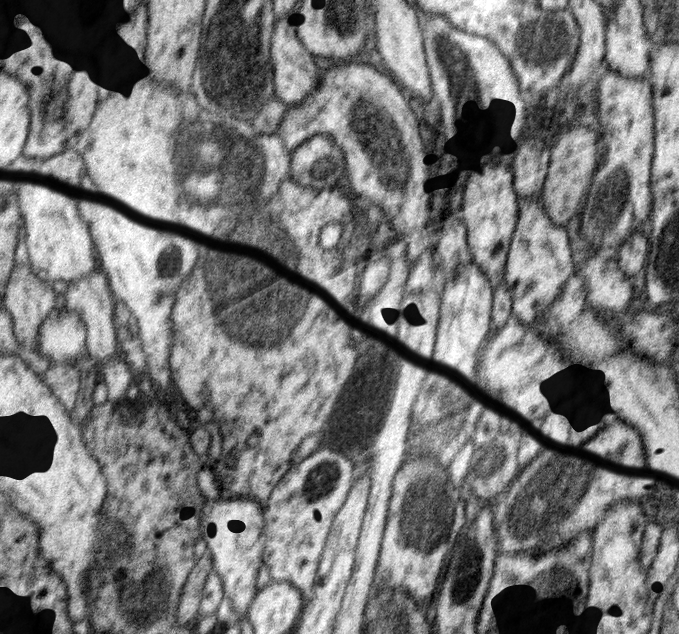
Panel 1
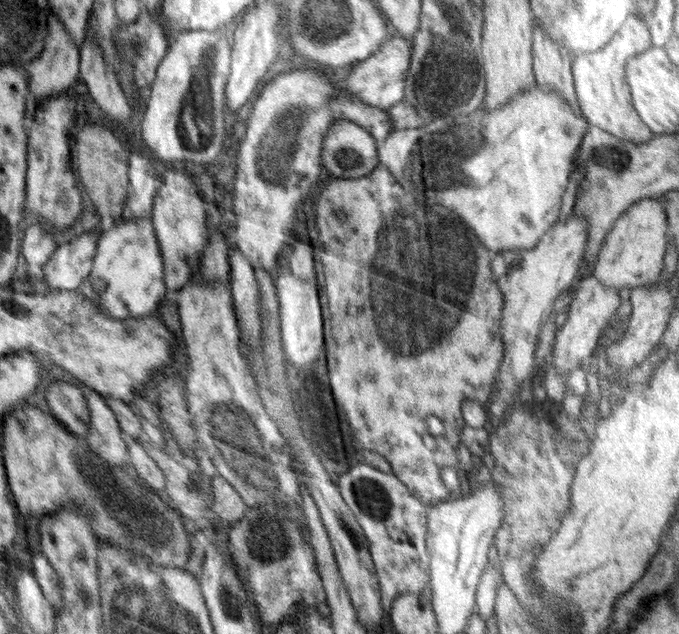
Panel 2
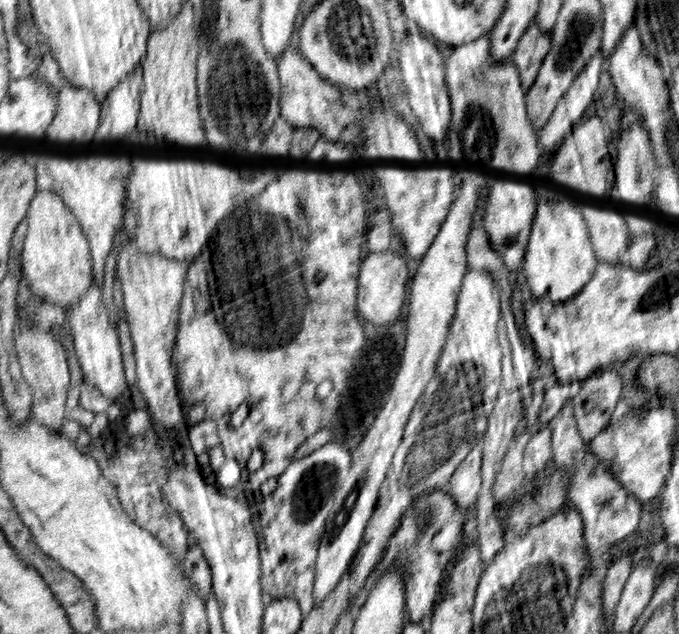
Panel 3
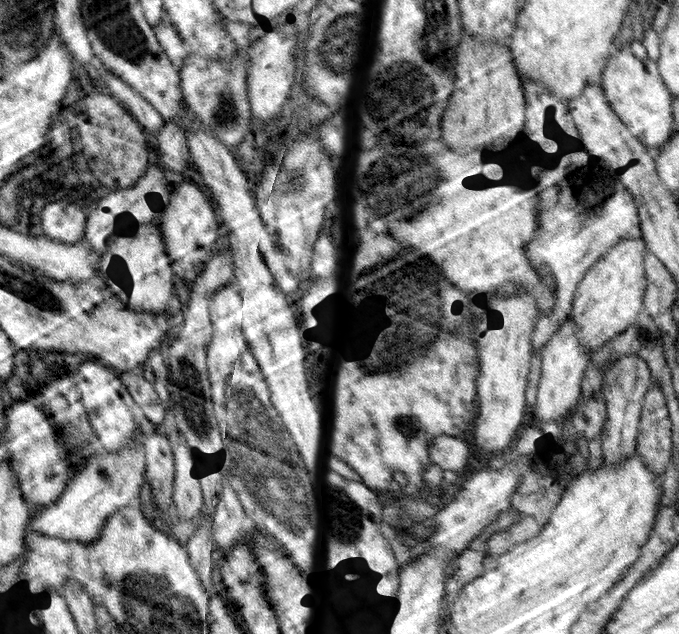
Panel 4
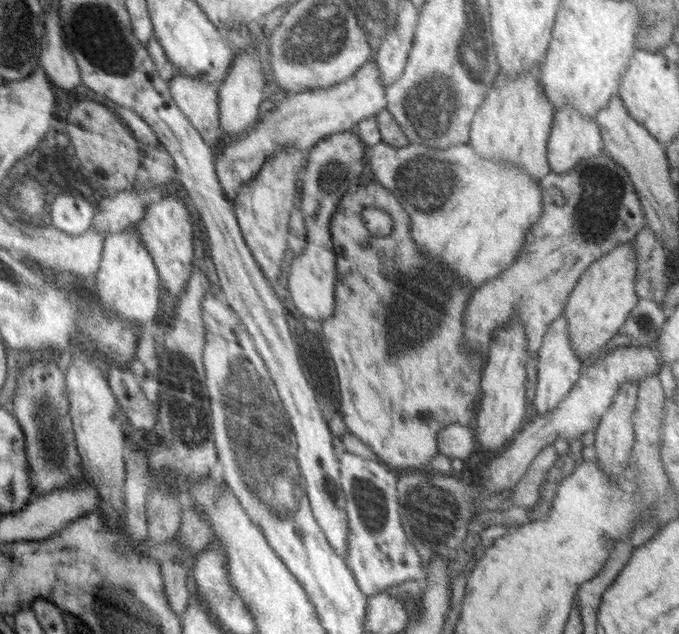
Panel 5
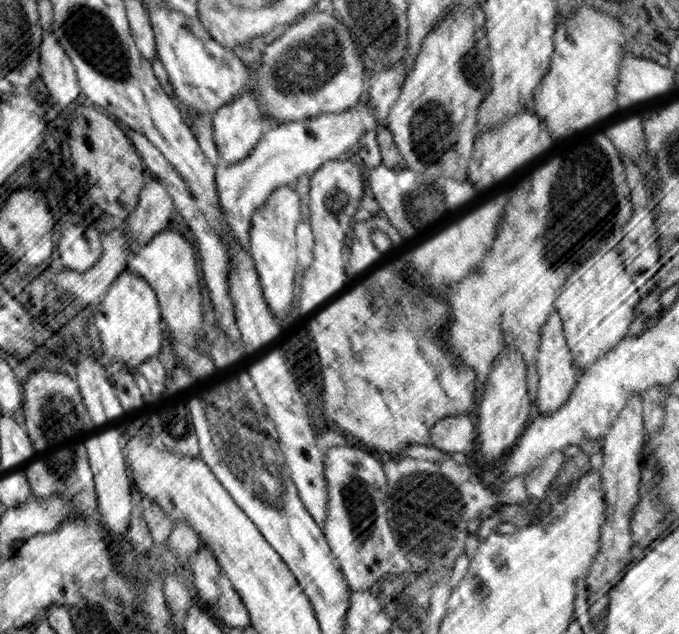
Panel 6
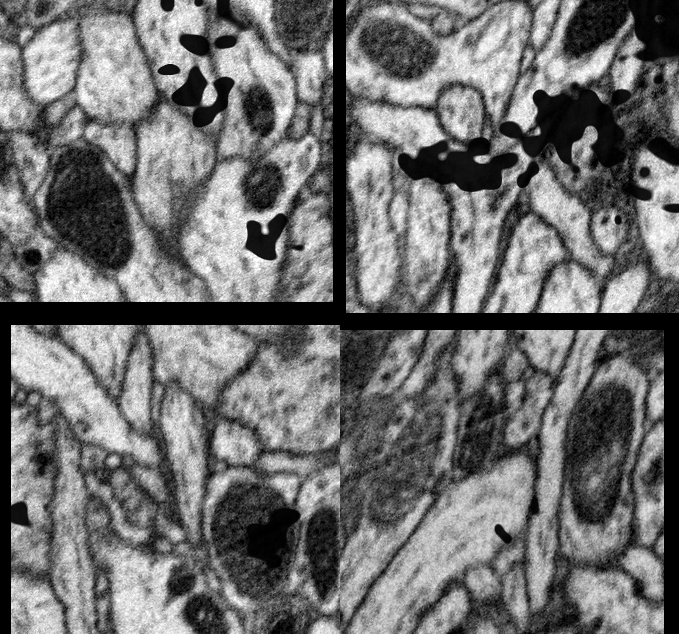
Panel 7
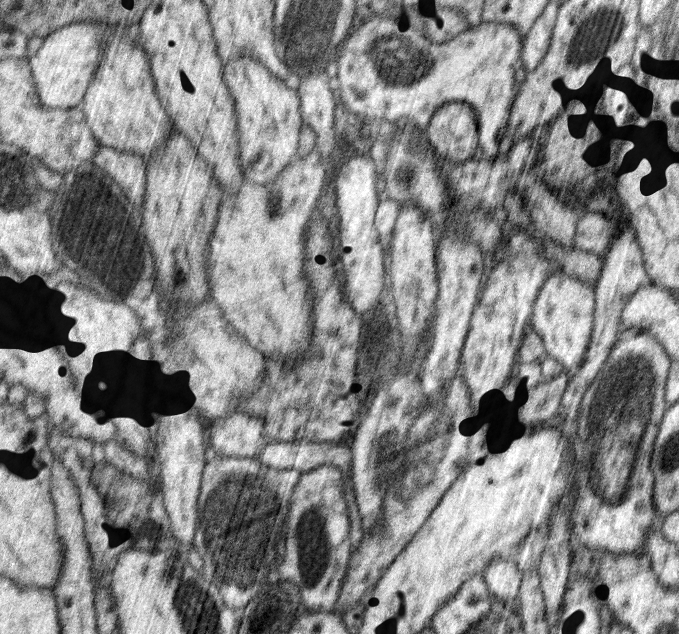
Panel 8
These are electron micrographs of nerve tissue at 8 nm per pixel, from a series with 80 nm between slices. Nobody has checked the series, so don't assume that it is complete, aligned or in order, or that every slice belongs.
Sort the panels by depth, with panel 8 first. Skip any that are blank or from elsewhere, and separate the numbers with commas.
8, 7, 6, 5, 4, 3, 2, 1

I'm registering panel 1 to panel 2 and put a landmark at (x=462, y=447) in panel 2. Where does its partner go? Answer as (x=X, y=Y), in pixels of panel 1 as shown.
(x=217, y=445)

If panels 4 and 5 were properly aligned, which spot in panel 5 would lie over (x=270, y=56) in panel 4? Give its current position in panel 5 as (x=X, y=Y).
(x=250, y=58)

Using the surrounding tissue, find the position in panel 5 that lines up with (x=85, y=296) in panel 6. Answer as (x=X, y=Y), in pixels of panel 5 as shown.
(x=82, y=260)

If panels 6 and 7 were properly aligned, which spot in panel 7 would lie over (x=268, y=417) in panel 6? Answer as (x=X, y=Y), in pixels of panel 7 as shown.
(x=380, y=445)

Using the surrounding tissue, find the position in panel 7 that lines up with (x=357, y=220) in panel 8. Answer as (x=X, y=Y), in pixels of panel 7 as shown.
(x=371, y=209)

